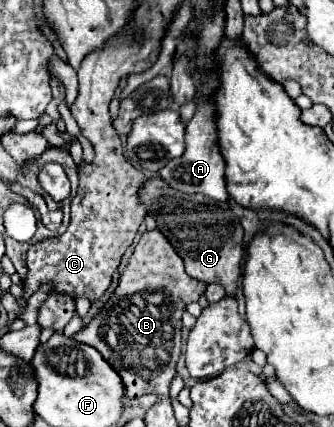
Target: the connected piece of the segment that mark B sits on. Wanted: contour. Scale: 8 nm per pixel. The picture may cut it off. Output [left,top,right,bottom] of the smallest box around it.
[73,230,205,398]

